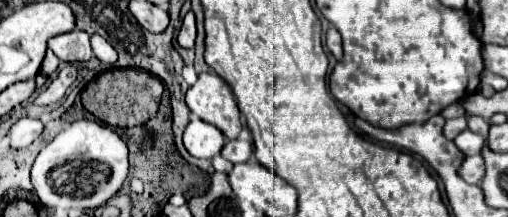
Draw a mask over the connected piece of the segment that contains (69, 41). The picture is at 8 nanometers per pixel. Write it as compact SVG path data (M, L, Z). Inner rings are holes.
M73 29L65 35L55 35L53 39L49 39L49 49L67 63L85 63L93 57L93 49L91 49L91 37L85 31Z

